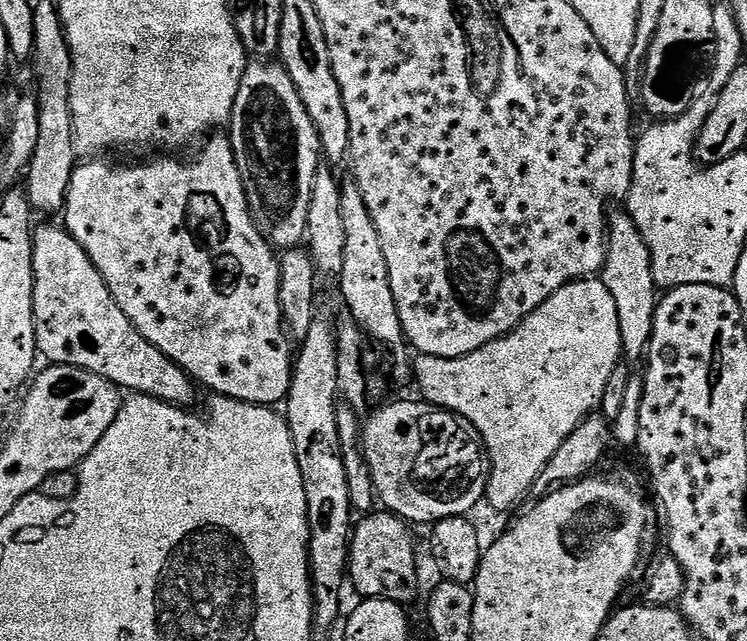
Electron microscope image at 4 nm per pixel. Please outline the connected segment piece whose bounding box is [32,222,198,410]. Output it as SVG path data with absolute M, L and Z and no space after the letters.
M63 223L44 224L32 234L34 246L34 322L36 323L36 346L41 357L44 356L52 364L65 364L81 368L87 372L98 374L115 384L121 390L132 394L153 396L175 408L191 409L196 400L197 385L188 373L158 350L132 325L130 318L114 302L114 294L106 286L102 274L98 274L98 266L90 262L90 254L82 250Z

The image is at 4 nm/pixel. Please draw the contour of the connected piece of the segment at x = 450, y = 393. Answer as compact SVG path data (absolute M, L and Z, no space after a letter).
M585 278L582 280L572 280L566 286L562 286L562 290L555 292L550 298L546 298L546 302L542 302L542 306L538 306L538 310L534 310L522 321L521 324L513 332L506 333L502 338L498 338L494 342L490 342L486 346L482 346L478 350L474 350L474 354L466 354L465 356L459 356L458 358L438 358L437 356L421 356L417 355L414 360L414 380L420 383L419 395L423 397L427 403L435 404L437 408L445 408L447 412L454 412L457 416L462 416L464 419L469 420L476 431L480 434L480 439L487 451L488 459L490 461L490 471L488 474L488 491L486 493L486 504L489 504L492 508L497 508L498 511L504 512L507 508L512 508L520 499L523 498L527 492L533 491L536 480L542 474L542 470L546 466L546 462L550 462L550 458L554 458L554 454L558 450L558 446L562 446L562 442L566 442L566 438L570 438L570 434L574 434L574 430L578 427L587 416L593 415L601 407L603 402L603 391L606 390L606 382L610 382L610 374L614 374L617 368L622 364L622 338L618 334L618 309L614 306L614 298L610 298L610 290L606 290L603 279L600 278Z

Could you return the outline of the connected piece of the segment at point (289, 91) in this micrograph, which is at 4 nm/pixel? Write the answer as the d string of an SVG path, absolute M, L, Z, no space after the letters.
M260 58L244 69L232 111L231 128L230 139L238 174L242 174L246 202L258 230L273 249L297 247L308 230L306 214L310 214L310 190L314 190L316 172L322 167L322 153L314 122L310 122L310 114L306 114L306 106L302 106L302 98L298 98L298 90L294 90L294 82L290 82L290 74L286 74L283 64Z

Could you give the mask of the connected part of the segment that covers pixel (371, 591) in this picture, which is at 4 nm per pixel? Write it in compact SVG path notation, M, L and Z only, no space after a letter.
M376 510L365 515L364 520L352 529L348 545L347 579L357 588L364 598L379 598L381 600L395 600L398 604L411 605L411 600L420 592L420 572L416 569L416 540L412 537L413 529L408 521L401 520L393 512Z

